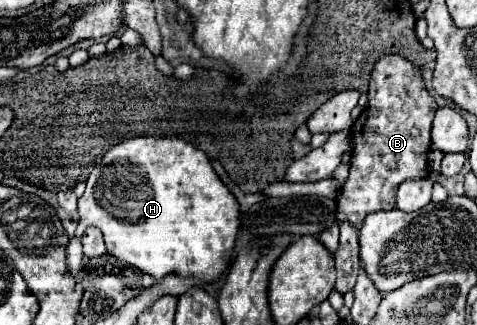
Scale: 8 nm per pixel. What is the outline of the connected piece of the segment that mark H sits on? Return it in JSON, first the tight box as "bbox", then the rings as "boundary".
{"bbox":[78,137,240,285],"boundary":[[[138,137],[112,147],[106,159],[90,173],[86,191],[78,199],[78,211],[84,227],[98,227],[104,233],[110,255],[158,281],[174,273],[210,285],[220,283],[230,267],[240,229],[240,203],[214,173],[208,157],[180,139]]]}

